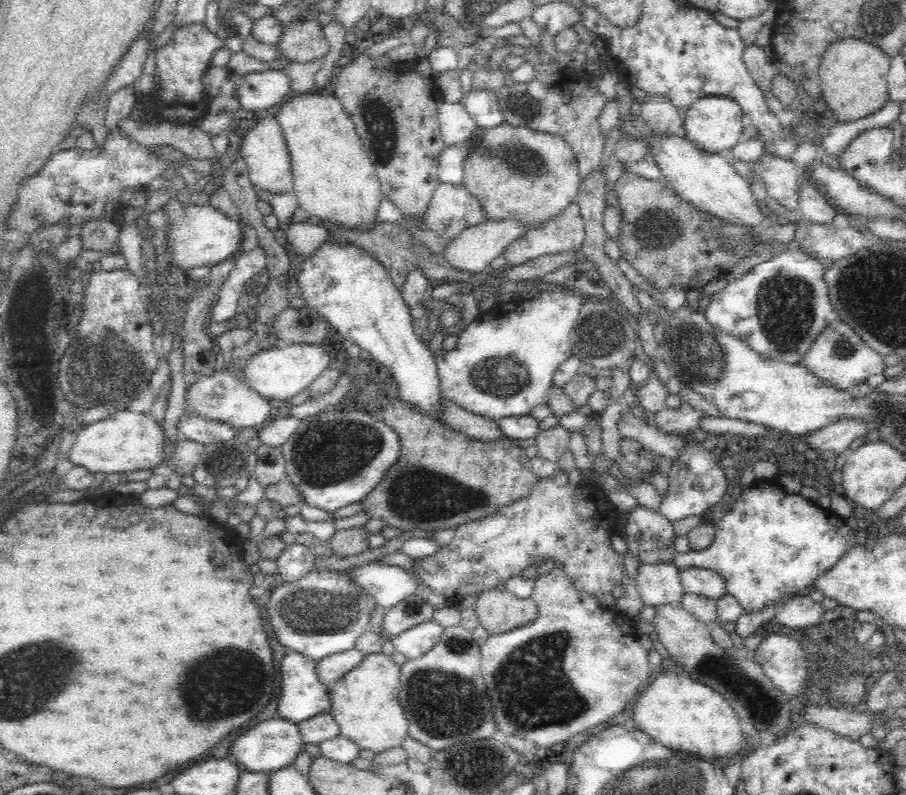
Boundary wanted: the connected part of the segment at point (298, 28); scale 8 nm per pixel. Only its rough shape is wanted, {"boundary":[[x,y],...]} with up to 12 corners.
{"boundary":[[306,4],[306,17],[280,22],[276,59],[320,60],[330,45],[322,12]]}

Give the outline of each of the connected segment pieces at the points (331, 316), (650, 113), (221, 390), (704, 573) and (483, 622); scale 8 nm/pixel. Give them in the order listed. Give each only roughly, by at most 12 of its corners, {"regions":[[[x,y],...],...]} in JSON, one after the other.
{"regions":[[[327,241],[296,279],[306,306],[434,415],[435,355],[375,256]],[[663,94],[647,95],[639,115],[651,130],[684,133],[683,112]],[[234,373],[201,375],[184,410],[241,430],[272,408]],[[697,566],[678,570],[685,593],[715,600],[727,594],[722,577]],[[505,588],[478,593],[474,613],[493,635],[534,620],[538,607]]]}

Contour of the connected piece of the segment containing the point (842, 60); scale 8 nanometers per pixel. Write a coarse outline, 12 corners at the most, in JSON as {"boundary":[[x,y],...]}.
{"boundary":[[861,38],[826,46],[821,95],[838,122],[888,101],[889,54]]}

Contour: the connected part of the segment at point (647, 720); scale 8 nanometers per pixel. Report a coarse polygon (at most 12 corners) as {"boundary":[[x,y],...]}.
{"boundary":[[679,669],[637,696],[636,729],[707,761],[747,751],[737,713]]}

